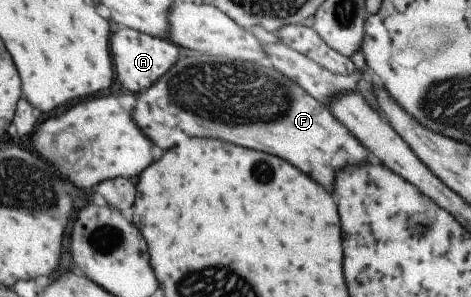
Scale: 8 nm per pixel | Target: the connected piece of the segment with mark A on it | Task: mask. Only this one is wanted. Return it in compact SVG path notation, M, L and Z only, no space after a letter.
M119 26L109 38L109 52L115 68L115 78L129 93L137 94L154 83L178 59L182 49L175 43L160 37L137 32L126 26Z

